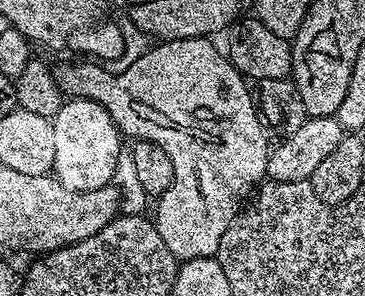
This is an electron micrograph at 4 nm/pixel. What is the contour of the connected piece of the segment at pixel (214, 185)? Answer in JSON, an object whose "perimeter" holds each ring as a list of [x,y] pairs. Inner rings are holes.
{"perimeter":[[[208,38],[170,39],[158,42],[156,45],[150,46],[148,51],[144,51],[135,62],[124,64],[120,68],[122,71],[118,75],[112,75],[105,68],[108,66],[102,65],[97,61],[77,62],[81,63],[61,63],[53,67],[53,76],[60,85],[62,92],[66,96],[75,99],[90,99],[98,102],[99,105],[103,105],[103,108],[107,109],[107,113],[111,115],[111,120],[113,120],[122,136],[128,137],[130,135],[130,140],[133,141],[138,139],[155,141],[155,145],[162,147],[166,151],[167,157],[171,157],[171,165],[175,168],[175,177],[173,178],[171,189],[167,189],[167,193],[163,193],[156,200],[157,215],[155,214],[159,237],[163,237],[163,242],[167,244],[167,249],[171,249],[171,253],[179,261],[214,258],[219,249],[219,241],[223,241],[223,233],[227,233],[227,229],[233,223],[233,218],[239,214],[243,204],[246,202],[247,196],[266,178],[265,170],[267,169],[267,161],[269,160],[269,152],[271,150],[270,136],[267,134],[267,128],[262,123],[260,115],[257,114],[255,95],[251,87],[248,87],[250,84],[247,82],[246,76],[234,69],[233,62],[222,52],[220,55],[217,52],[216,45]]]}

